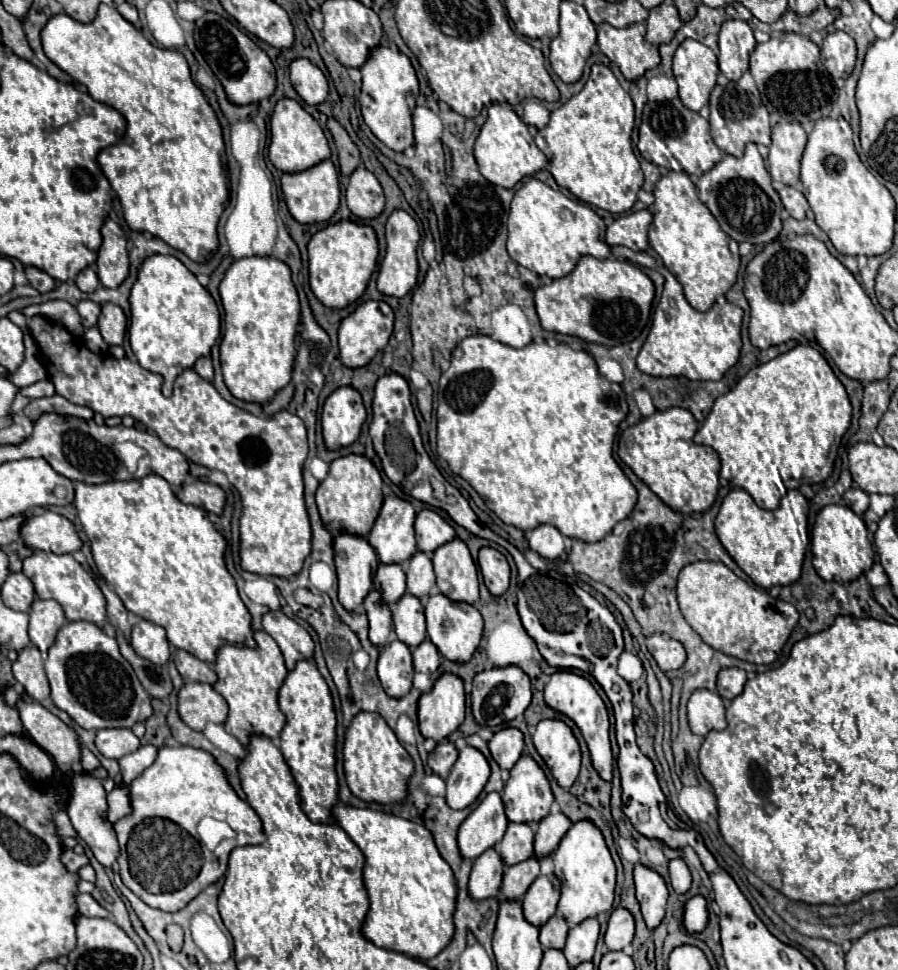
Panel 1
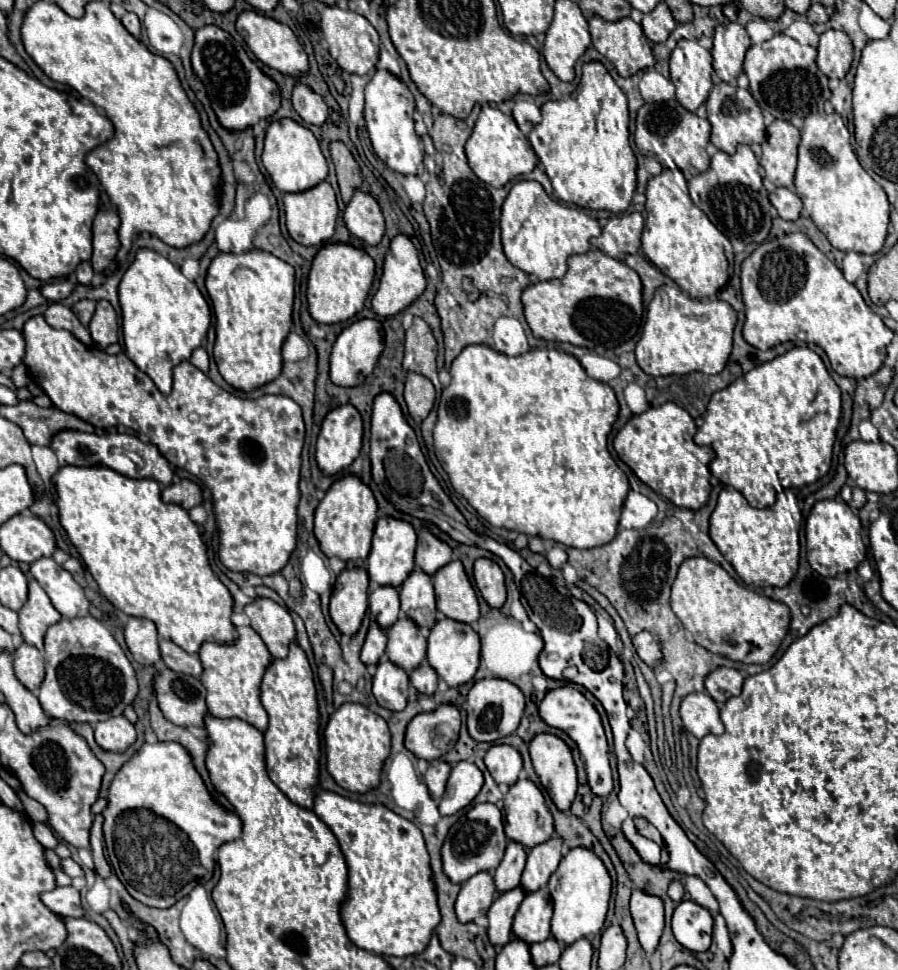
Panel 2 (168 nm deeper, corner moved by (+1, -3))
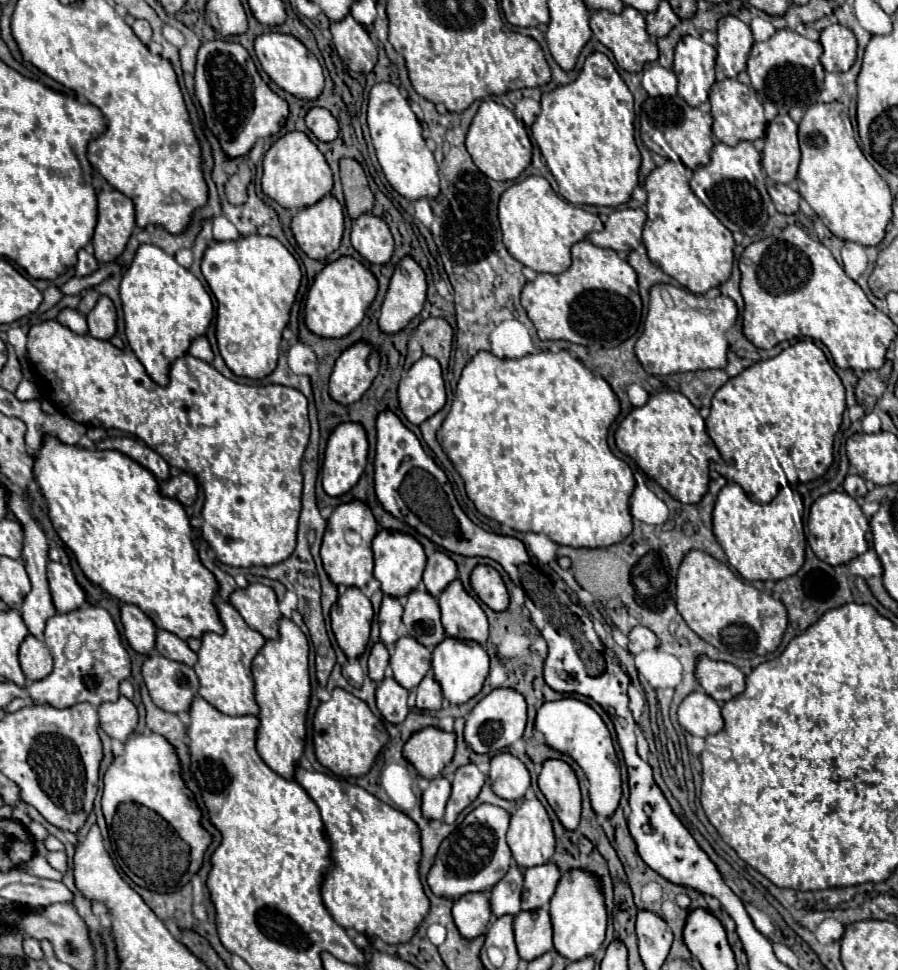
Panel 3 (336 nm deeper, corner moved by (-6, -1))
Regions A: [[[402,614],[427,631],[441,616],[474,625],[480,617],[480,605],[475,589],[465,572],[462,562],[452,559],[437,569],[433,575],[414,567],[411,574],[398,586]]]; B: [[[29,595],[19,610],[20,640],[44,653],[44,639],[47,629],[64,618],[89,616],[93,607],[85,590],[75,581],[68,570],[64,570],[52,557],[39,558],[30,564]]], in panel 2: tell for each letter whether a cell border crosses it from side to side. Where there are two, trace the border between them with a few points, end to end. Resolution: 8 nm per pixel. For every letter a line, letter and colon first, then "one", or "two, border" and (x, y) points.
A: two, border (432, 575), (436, 609), (441, 615)
B: two, border (29, 576), (44, 591), (61, 617)

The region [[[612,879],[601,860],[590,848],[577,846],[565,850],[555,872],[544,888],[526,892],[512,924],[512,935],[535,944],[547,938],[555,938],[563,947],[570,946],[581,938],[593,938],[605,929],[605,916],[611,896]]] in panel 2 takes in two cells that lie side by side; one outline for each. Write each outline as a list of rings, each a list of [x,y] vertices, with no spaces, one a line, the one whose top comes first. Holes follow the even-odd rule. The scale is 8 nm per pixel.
[[[577,846],[565,850],[555,872],[549,877],[546,887],[550,892],[553,903],[553,919],[551,919],[551,937],[562,943],[563,947],[570,946],[581,938],[593,938],[605,929],[605,916],[611,896],[612,879],[601,860],[590,848]]]
[[[547,887],[526,892],[513,919],[512,935],[529,945],[547,940],[551,937],[553,914],[553,903]]]

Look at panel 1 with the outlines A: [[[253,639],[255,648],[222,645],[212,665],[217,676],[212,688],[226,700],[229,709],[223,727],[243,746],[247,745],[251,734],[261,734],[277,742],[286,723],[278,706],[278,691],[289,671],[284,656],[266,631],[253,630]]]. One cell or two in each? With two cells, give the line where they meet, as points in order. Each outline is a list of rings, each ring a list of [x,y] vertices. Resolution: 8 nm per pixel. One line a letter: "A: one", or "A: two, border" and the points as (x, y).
A: one

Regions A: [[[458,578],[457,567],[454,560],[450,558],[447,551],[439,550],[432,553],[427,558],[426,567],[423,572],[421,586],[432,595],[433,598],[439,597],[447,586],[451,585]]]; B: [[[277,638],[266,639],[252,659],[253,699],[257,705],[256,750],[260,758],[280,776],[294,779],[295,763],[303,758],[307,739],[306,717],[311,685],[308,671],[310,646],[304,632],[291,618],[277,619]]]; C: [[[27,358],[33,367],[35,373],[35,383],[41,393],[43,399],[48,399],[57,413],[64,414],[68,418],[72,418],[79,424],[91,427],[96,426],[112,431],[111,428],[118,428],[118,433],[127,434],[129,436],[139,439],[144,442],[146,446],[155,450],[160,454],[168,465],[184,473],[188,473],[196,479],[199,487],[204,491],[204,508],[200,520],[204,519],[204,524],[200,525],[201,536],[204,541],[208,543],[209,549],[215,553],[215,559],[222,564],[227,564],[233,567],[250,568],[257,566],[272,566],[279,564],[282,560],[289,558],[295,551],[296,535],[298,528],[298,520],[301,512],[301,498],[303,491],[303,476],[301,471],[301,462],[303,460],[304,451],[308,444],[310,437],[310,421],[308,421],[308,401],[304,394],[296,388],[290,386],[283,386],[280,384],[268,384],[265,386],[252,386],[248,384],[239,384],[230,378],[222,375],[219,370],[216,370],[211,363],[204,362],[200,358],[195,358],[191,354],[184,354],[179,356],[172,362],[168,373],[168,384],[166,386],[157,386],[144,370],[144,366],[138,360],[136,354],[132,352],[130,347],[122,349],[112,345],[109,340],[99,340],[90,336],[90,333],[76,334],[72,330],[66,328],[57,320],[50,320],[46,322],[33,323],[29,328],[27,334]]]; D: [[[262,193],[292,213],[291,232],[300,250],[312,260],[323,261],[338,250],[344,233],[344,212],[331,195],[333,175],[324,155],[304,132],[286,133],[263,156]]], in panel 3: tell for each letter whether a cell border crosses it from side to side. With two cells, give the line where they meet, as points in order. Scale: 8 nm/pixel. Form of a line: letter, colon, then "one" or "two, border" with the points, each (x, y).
A: one
B: one
C: one
D: two, border (330, 194), (324, 195), (312, 205), (297, 209), (292, 214)

